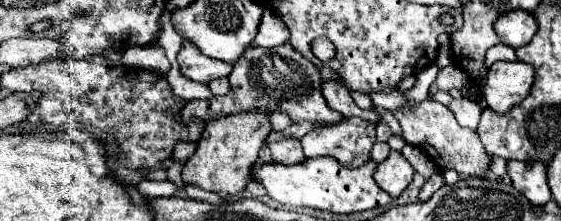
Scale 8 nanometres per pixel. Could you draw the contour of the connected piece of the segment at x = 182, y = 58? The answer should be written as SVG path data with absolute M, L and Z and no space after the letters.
M183 41L183 49L177 55L181 73L197 83L209 83L213 79L219 77L227 77L231 73L229 63L221 63L221 61L213 61L211 57L205 57L197 47L193 47L193 43Z

